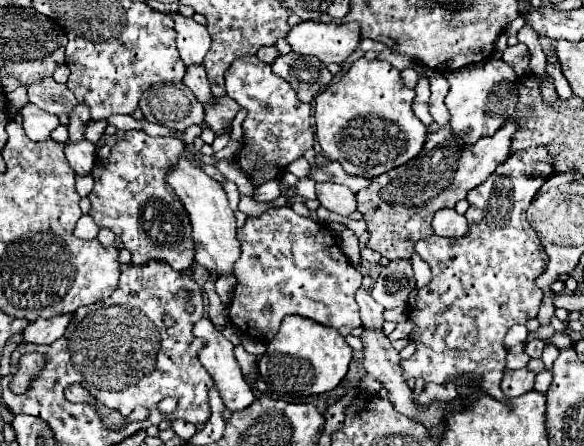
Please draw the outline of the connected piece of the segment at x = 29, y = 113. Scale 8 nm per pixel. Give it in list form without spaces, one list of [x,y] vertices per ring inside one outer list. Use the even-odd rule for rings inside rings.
[[[28,103],[20,113],[22,113],[22,117],[24,117],[22,127],[24,127],[26,135],[28,135],[32,141],[38,141],[38,143],[40,143],[40,141],[46,141],[46,139],[50,137],[50,133],[60,125],[60,121],[58,121],[56,115],[50,115],[50,113],[46,113],[46,111],[38,109],[38,107],[32,105],[32,103]]]

